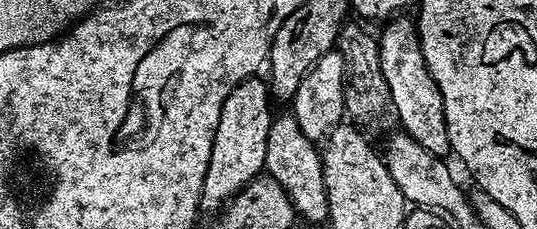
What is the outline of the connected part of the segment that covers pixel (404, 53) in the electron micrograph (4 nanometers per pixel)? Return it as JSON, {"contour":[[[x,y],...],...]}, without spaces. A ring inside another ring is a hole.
{"contour":[[[393,18],[384,25],[379,32],[381,45],[381,65],[383,66],[383,78],[387,78],[387,90],[389,91],[389,103],[392,111],[397,111],[397,120],[400,127],[423,150],[431,150],[431,154],[442,158],[450,155],[449,131],[447,130],[447,114],[443,106],[443,94],[431,78],[431,70],[425,64],[421,39],[417,37],[417,25],[412,19]]]}

